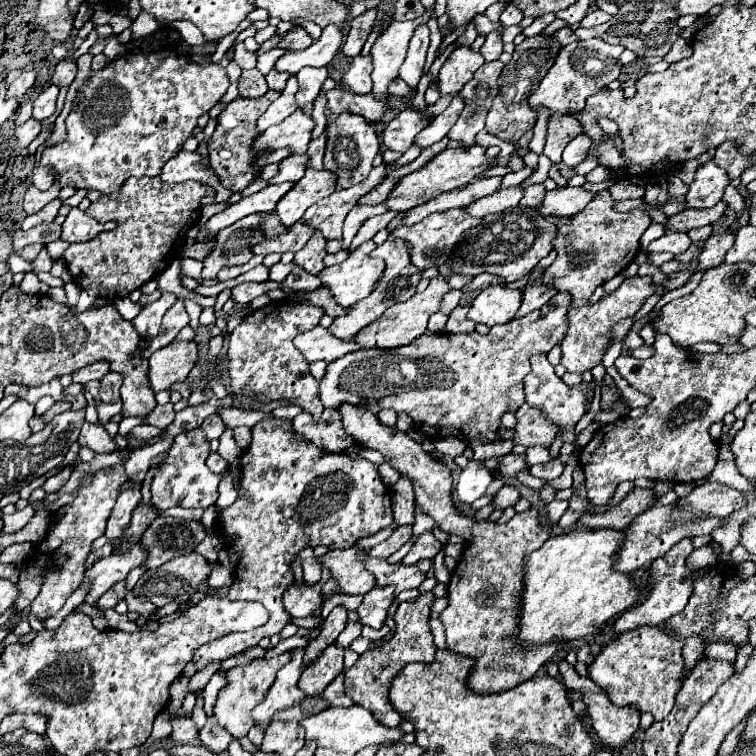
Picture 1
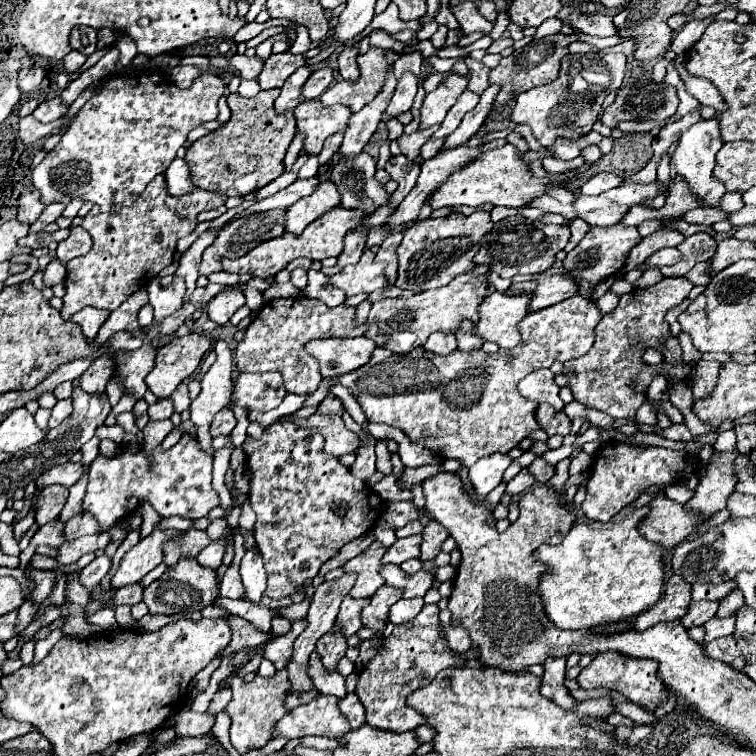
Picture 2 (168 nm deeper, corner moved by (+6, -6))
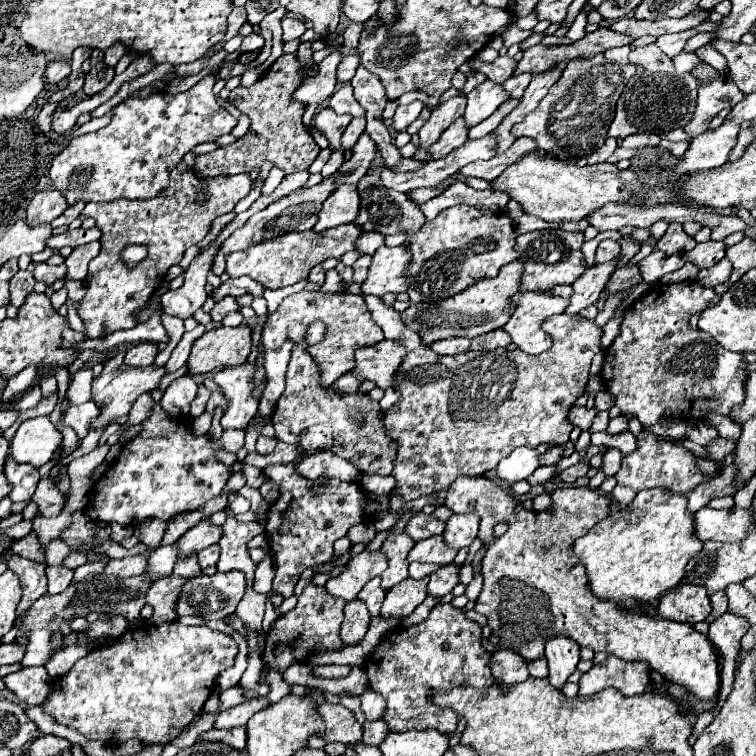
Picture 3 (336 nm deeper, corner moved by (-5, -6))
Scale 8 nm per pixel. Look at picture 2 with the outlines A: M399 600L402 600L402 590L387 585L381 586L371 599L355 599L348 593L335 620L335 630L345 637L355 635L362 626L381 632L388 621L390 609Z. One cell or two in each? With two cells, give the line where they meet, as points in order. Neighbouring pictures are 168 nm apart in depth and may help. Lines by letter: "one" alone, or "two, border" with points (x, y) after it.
A: two, border (370, 599), (359, 612), (362, 625)

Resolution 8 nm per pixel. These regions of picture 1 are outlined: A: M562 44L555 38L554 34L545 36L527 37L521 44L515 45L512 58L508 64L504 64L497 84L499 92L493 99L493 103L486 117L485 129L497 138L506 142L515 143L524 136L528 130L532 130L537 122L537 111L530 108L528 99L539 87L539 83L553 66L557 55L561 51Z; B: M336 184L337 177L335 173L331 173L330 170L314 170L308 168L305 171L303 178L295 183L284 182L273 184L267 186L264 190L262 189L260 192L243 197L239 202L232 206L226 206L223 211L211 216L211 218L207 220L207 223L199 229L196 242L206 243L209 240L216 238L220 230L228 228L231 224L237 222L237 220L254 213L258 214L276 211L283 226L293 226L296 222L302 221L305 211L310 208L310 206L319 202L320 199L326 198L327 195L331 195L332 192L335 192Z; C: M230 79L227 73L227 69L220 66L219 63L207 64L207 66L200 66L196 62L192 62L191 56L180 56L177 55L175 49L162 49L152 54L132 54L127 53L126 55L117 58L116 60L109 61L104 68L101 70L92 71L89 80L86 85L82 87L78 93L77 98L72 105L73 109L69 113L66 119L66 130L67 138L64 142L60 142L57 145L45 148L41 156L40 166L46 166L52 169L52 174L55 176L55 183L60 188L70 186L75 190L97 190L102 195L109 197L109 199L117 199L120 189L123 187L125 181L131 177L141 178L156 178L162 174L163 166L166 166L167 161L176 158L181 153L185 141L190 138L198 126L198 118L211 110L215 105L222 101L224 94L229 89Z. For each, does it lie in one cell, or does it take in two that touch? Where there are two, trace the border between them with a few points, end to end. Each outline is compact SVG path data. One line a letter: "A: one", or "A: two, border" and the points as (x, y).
A: one
B: two, border (294, 183), (277, 201), (276, 210)
C: one

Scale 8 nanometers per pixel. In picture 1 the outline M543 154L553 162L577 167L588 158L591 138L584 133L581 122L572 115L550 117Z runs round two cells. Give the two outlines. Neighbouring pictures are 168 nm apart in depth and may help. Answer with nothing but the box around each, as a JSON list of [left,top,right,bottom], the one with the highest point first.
[[543,115,584,164],[562,133,591,168]]

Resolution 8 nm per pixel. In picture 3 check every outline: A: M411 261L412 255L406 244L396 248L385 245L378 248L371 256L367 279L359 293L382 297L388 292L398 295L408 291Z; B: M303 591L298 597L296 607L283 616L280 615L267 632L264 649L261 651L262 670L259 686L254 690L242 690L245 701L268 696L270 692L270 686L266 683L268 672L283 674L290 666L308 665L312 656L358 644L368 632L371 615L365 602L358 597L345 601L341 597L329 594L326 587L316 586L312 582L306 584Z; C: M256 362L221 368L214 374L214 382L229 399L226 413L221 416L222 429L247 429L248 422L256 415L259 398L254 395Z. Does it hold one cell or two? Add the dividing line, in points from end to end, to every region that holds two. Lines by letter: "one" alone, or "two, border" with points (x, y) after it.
A: one
B: two, border (346, 601), (342, 609), (342, 621), (339, 630), (339, 638), (345, 645)
C: one

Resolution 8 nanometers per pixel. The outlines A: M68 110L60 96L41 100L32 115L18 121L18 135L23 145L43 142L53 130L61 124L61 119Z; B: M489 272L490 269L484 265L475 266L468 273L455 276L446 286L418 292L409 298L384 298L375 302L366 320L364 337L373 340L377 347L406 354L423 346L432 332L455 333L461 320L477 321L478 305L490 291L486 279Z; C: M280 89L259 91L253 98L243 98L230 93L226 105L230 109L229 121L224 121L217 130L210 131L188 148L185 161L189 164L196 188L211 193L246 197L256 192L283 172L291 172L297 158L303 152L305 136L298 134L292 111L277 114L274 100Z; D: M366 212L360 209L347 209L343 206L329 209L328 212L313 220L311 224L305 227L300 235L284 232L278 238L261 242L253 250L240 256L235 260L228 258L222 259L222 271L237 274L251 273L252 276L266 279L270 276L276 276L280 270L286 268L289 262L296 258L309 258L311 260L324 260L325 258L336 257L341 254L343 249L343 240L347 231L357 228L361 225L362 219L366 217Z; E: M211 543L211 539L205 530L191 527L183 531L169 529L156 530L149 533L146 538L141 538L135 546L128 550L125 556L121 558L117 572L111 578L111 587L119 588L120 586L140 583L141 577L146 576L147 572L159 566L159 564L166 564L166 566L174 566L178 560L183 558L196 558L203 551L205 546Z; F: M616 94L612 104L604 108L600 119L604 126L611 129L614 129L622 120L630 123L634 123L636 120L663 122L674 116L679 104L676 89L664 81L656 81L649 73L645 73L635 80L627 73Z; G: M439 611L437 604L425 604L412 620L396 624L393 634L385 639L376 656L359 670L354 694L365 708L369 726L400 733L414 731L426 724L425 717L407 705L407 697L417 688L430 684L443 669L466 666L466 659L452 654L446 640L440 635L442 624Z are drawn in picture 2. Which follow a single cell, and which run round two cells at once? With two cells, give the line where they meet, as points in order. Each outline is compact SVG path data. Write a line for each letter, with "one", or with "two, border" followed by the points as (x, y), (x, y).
A: two, border (32, 114), (38, 121), (43, 123), (57, 118), (60, 120)
B: one
C: two, border (296, 132), (288, 144), (282, 160), (284, 171)
D: one
E: two, border (180, 532), (171, 536), (161, 546), (162, 562)
F: one
G: one

